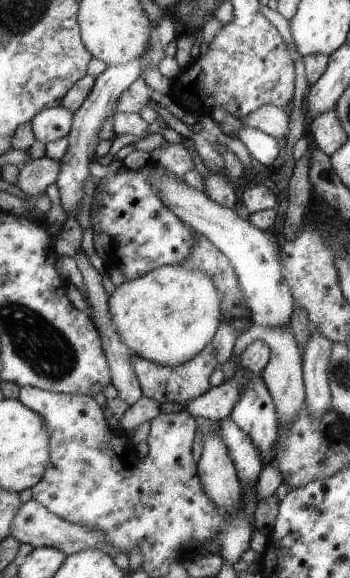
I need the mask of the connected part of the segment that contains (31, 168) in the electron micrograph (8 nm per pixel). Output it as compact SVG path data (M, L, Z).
M45 155L21 166L16 185L27 197L35 197L36 194L45 193L52 182L57 182L61 170L61 162Z

